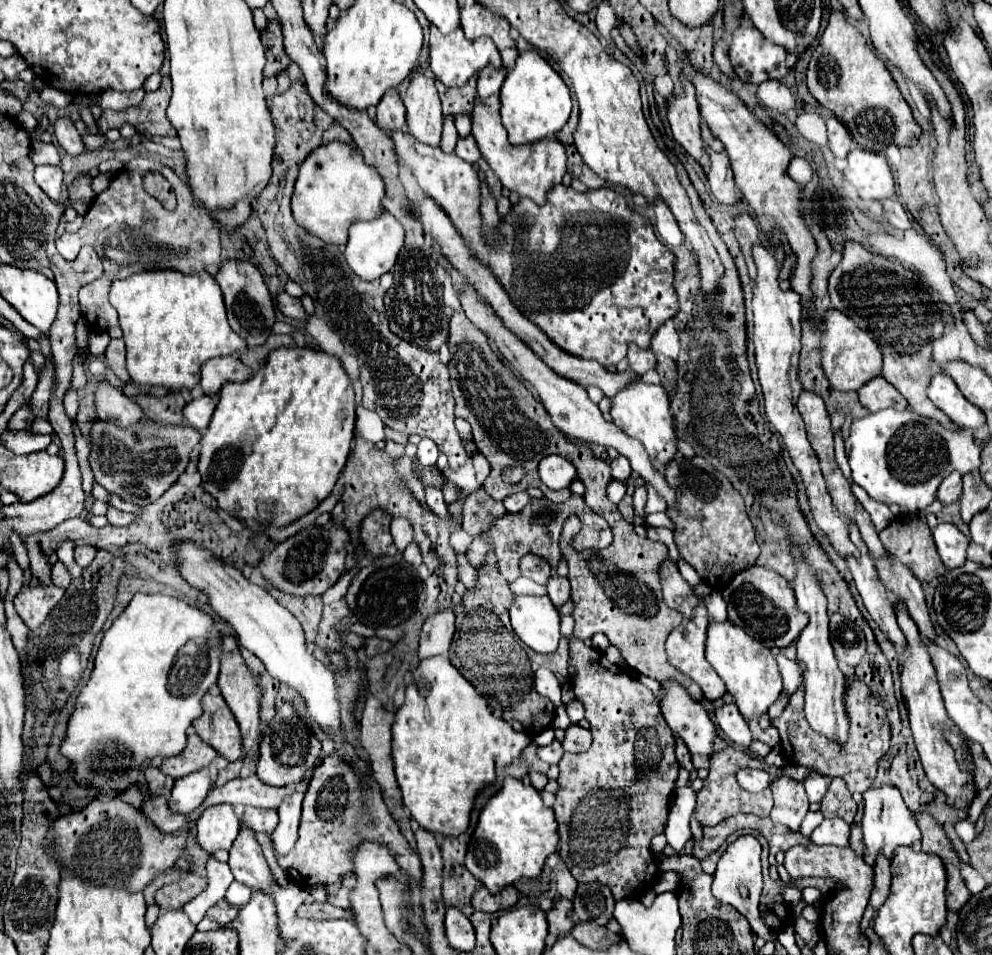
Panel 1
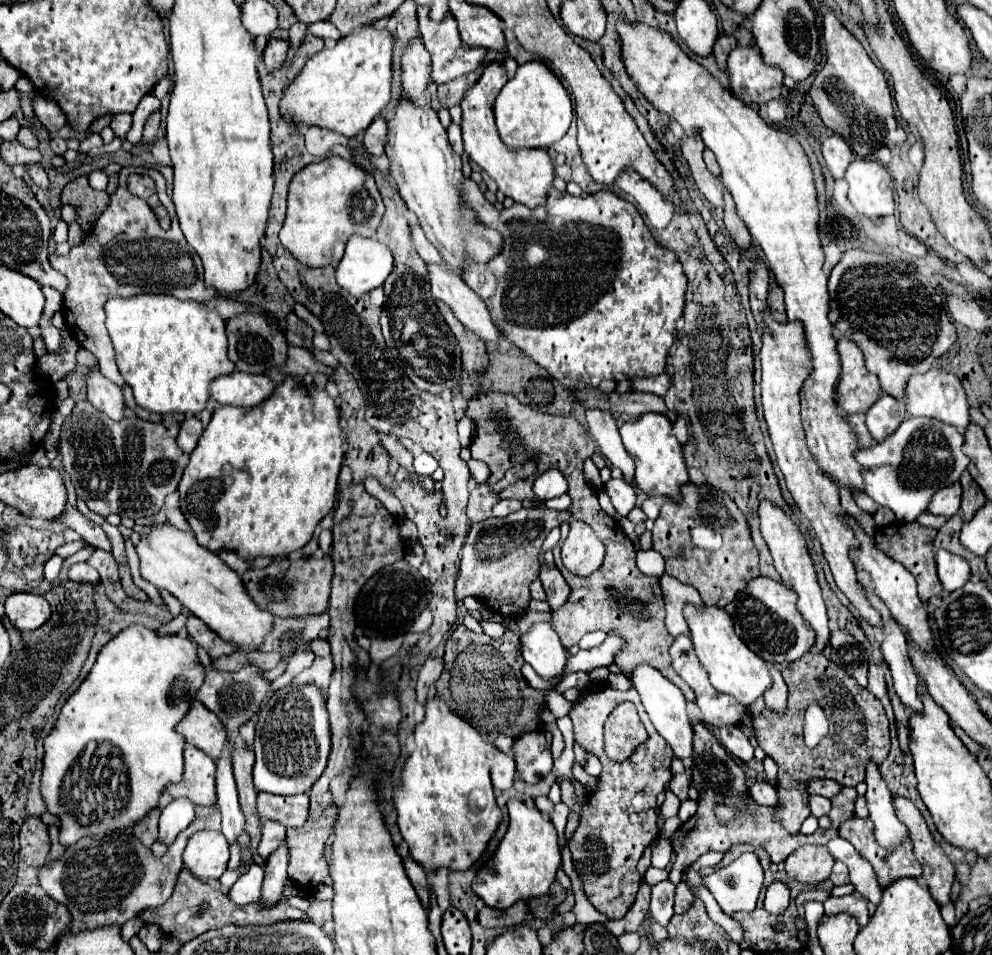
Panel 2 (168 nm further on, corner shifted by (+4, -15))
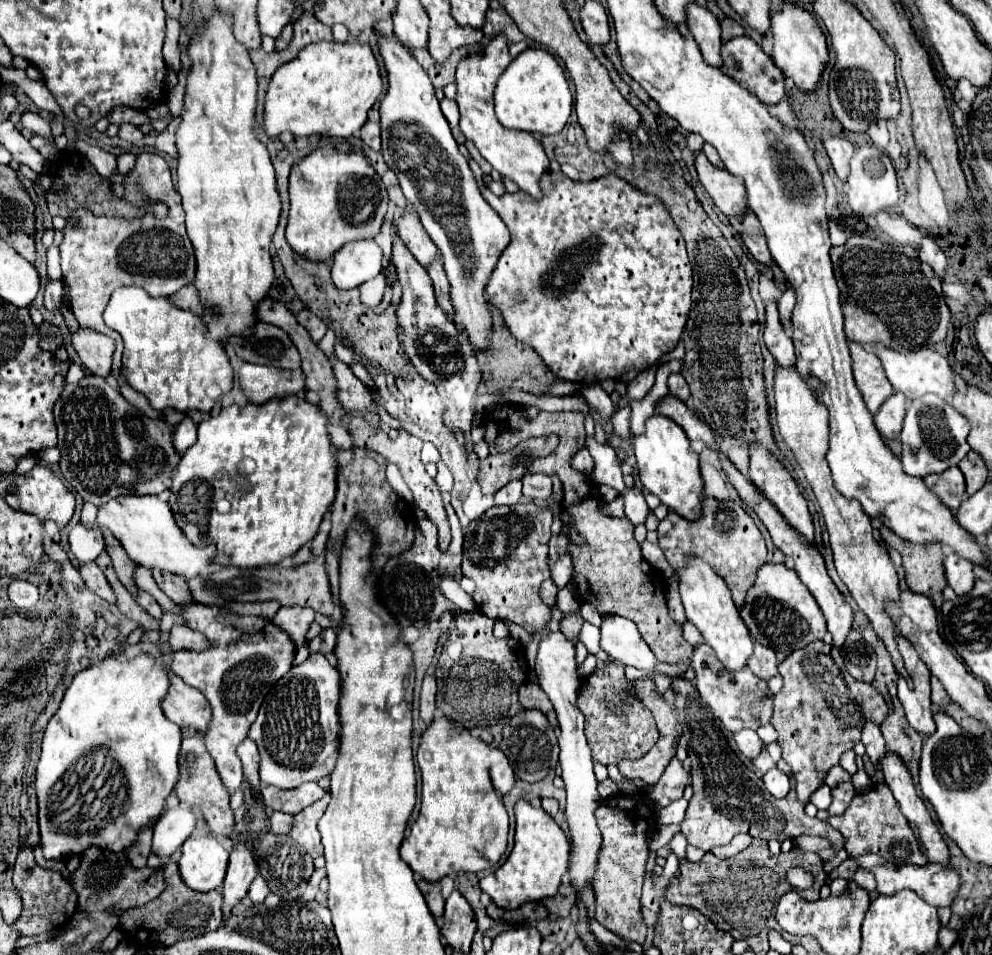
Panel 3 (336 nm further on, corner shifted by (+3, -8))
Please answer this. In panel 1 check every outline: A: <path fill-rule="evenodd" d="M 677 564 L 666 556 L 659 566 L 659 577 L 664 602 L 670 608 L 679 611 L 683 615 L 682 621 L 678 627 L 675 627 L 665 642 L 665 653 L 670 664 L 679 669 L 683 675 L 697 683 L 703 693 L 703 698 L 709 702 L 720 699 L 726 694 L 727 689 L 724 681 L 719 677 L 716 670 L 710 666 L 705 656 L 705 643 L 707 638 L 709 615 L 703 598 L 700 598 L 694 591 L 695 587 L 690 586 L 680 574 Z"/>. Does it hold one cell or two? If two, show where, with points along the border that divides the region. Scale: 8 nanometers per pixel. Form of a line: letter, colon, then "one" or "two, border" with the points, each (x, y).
A: one

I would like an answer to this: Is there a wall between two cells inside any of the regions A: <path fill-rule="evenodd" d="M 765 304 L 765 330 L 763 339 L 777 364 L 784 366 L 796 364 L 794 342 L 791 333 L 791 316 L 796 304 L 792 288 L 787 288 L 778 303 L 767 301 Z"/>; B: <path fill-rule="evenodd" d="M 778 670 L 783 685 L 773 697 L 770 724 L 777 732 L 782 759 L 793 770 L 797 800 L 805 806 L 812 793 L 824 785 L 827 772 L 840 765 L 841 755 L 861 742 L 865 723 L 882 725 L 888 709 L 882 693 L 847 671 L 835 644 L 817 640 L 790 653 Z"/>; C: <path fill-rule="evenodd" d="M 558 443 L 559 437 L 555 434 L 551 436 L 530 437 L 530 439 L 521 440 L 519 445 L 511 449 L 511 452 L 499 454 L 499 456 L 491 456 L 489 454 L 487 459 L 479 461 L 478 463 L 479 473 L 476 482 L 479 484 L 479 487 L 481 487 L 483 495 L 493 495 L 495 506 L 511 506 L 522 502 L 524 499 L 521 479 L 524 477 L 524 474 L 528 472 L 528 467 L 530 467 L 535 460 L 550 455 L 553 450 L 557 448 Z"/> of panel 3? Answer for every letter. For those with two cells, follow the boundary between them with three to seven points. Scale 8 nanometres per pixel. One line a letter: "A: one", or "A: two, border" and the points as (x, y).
A: two, border (778, 303), (777, 309), (780, 322), (788, 331)
B: one
C: two, border (520, 480), (518, 478), (511, 480), (493, 495)

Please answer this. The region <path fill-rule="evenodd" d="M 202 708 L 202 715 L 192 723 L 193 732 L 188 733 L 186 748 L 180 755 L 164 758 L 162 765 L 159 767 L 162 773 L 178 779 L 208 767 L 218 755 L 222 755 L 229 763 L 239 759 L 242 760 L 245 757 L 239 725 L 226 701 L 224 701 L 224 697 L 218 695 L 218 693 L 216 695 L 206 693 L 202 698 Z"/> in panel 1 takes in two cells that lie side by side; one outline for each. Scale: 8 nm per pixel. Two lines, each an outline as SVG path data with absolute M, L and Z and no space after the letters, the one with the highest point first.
M206 693L202 698L203 712L192 723L192 731L232 763L245 757L239 725L222 695Z
M190 732L184 751L180 755L164 758L159 768L162 773L178 779L208 767L216 756L218 756L218 752L213 747L202 741L198 734Z

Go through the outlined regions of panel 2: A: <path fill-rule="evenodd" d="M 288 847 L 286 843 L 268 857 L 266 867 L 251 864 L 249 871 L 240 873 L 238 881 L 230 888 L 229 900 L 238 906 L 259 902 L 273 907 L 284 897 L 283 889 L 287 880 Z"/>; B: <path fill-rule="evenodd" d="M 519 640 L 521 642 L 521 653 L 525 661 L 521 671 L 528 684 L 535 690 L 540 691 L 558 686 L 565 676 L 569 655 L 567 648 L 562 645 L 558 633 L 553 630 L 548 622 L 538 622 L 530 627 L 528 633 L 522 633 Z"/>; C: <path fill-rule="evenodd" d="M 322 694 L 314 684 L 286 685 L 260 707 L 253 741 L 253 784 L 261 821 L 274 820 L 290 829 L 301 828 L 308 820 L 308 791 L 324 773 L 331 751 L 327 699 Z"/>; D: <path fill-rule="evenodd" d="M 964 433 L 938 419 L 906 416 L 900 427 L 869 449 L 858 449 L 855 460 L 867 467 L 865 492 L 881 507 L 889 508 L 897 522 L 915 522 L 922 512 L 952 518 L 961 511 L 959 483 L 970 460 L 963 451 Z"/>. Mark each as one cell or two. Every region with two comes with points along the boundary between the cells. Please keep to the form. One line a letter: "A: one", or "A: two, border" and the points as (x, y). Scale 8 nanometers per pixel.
A: two, border (264, 867), (261, 884), (259, 901)
B: two, border (525, 663), (544, 680), (554, 685)
C: two, border (257, 792), (266, 791), (283, 795), (307, 792)
D: two, border (958, 483), (953, 482), (940, 486), (931, 495), (926, 507), (927, 510)

